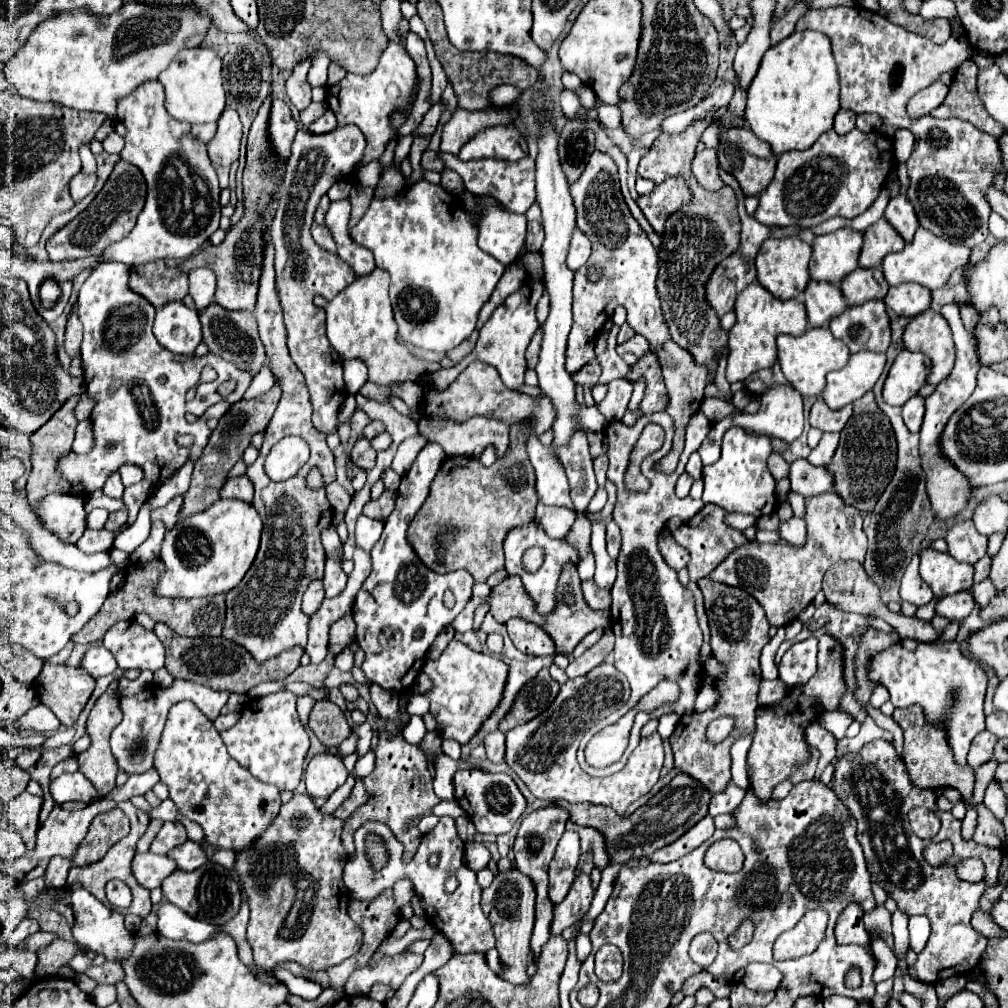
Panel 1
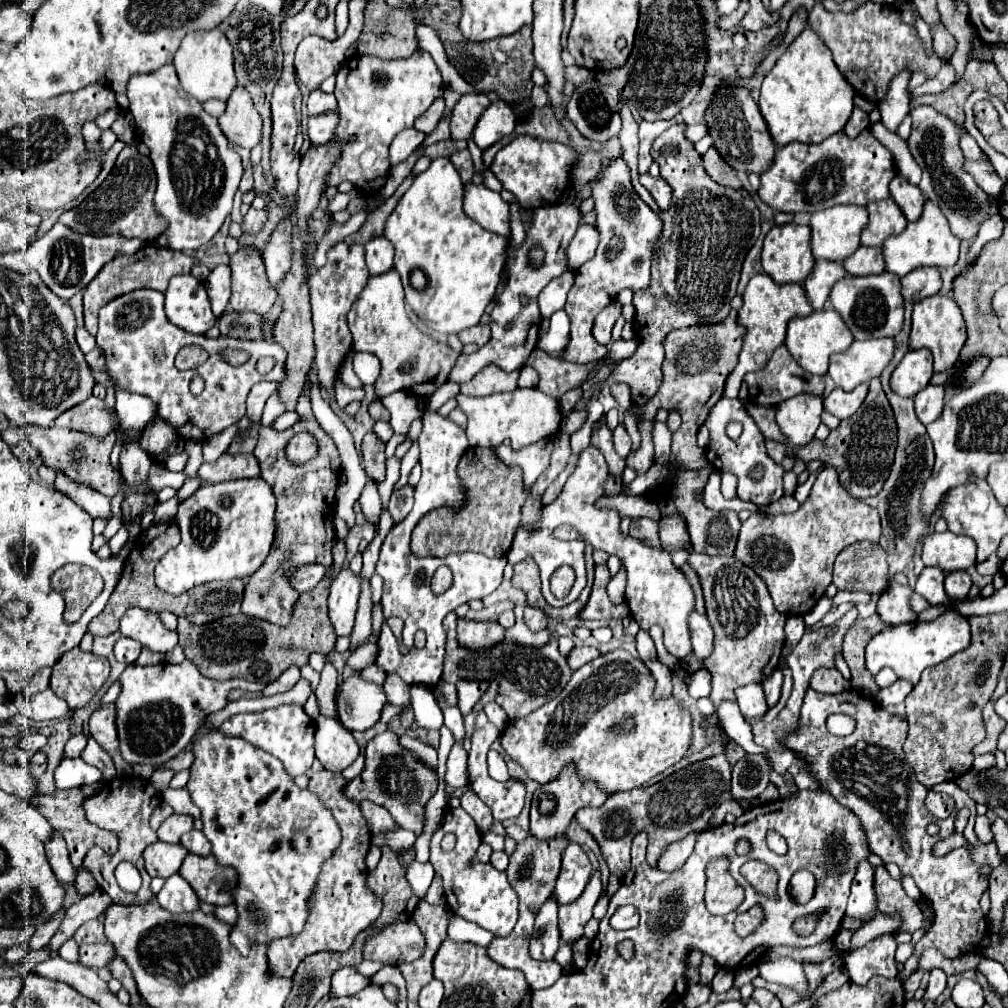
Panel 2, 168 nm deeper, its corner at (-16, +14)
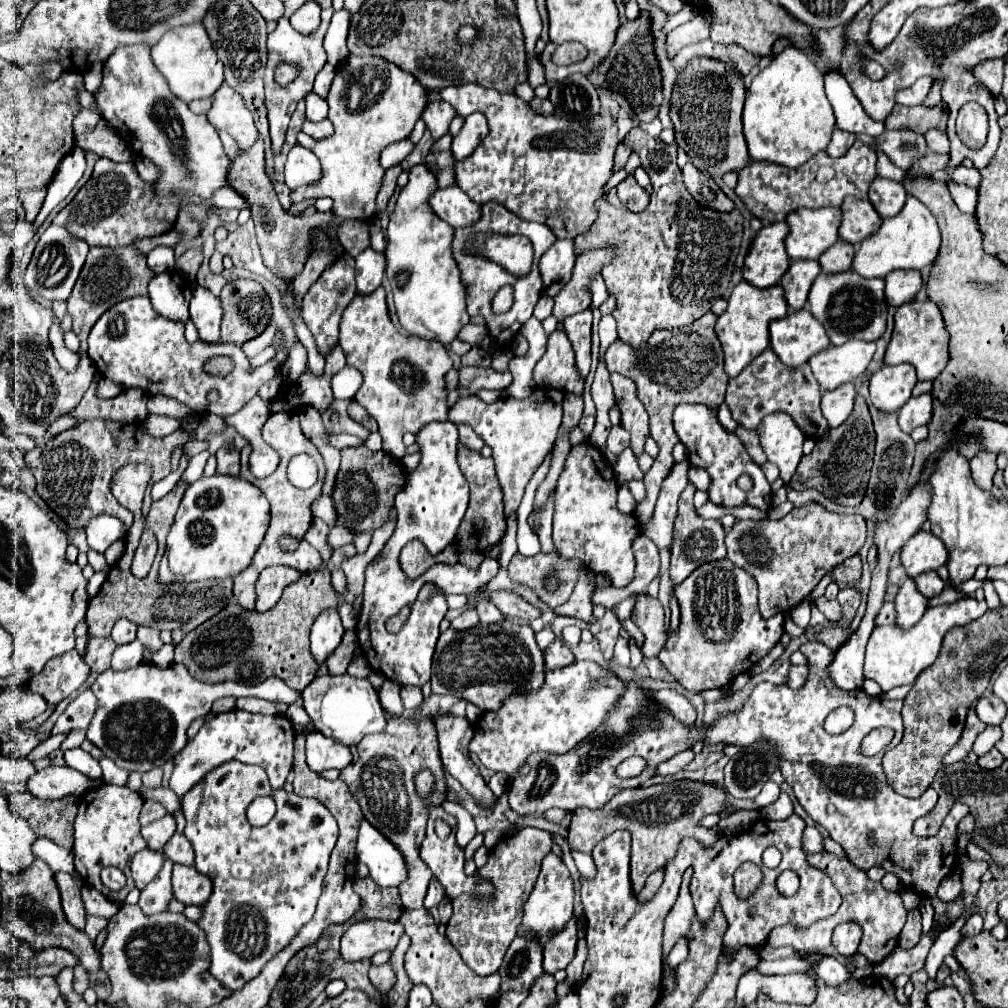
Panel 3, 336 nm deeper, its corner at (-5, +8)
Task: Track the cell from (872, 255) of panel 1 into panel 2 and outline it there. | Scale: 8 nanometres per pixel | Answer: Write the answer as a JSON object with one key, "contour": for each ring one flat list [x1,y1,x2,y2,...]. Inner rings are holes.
{"contour":[[892,198,884,202,872,202,866,208,870,214,870,222,862,234,864,246,882,246,888,236,900,234,908,224,902,210]]}

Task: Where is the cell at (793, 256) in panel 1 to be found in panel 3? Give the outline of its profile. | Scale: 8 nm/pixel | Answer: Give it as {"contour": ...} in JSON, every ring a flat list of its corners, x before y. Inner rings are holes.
{"contour":[[785,222,767,224,757,232,745,256,745,268,743,268,745,282,757,288,769,288,781,280,785,268,789,268,789,256,783,244,787,232,789,226]]}

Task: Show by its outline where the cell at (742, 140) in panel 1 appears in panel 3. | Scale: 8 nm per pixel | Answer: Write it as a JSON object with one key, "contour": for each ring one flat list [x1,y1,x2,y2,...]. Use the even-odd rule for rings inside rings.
{"contour":[[693,58,685,70,677,74,673,94,671,94,671,108,669,116,675,126,675,142,679,148,687,152,691,162,695,164,697,170,701,170,707,176,723,176,725,172,731,170,741,170,749,164,747,156,747,144,743,136,743,122,741,122,741,112,743,112,743,102,745,102,745,84,741,78,741,72,725,62,719,62,715,58]]}

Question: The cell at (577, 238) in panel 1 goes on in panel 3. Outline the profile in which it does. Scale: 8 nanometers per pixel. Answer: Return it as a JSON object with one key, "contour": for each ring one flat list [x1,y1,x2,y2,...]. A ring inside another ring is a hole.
{"contour":[[557,240,539,260,539,272,543,280,543,294,555,296,569,280,575,266,573,240]]}

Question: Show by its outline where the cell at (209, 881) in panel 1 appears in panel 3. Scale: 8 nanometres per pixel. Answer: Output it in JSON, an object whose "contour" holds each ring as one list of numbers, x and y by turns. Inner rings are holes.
{"contour":[[173,866,173,898,179,902,201,906,211,894,211,880,197,872,195,866]]}

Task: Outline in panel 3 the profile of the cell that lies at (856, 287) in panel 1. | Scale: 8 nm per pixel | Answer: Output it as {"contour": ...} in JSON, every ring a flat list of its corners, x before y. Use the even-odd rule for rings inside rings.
{"contour":[[837,240,831,248,827,248,821,256,819,256,819,264,823,272,845,272,851,270,851,262,853,262,853,244,845,242,845,240]]}

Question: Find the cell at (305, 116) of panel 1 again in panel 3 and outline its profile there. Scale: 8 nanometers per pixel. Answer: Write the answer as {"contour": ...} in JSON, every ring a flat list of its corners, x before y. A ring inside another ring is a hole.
{"contour":[[323,120,323,122,305,122,303,124,303,132,309,134,313,140,321,140,321,138,329,138,333,134,333,124,329,120]]}

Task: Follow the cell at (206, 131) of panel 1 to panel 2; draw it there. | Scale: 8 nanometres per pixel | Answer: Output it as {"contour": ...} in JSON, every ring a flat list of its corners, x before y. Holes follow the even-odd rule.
{"contour":[[208,100,202,106,204,106,204,112,208,112,214,118,220,118,226,112,226,102,220,102,220,100]]}

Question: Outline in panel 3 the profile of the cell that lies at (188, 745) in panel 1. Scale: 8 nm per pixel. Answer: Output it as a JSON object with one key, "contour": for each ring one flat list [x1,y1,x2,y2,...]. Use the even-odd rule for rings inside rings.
{"contour":[[237,760,221,764,195,784,183,798,181,808,187,820,185,836,195,850,195,868,213,880,213,892,209,900,201,906,203,914,195,922,207,936,211,948,209,972,231,992,243,988,253,980,263,966,277,956,289,942,299,934,299,930,313,918,317,900,321,896,323,878,329,866,329,854,337,842,337,820,329,810,313,800,293,794,293,800,285,790,273,790,267,774,261,766,245,766],[257,796,271,796,277,804,277,812,269,824,255,828,247,822,245,810]]}

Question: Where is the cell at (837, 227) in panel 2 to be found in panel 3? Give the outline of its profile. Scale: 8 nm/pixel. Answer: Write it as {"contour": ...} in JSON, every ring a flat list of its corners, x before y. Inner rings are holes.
{"contour":[[799,208,785,220,789,234,785,250,791,260,817,260,825,248,833,246,837,236,837,222,841,222,839,208]]}

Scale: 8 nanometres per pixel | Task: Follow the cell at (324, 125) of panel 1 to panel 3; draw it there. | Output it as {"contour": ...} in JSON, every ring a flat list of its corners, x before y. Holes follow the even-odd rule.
{"contour":[[293,146,285,162,285,184,295,190,299,186,311,186,321,180,321,162,317,156,301,146]]}

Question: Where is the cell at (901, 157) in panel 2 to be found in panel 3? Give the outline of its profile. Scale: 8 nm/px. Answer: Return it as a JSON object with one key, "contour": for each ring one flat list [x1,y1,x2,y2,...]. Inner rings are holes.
{"contour":[[909,196,903,210,897,216,883,218,881,228,861,242,859,250,855,250,851,268,865,278,883,278,887,272,897,268,923,270,929,264,933,264,939,244,941,244,941,234,935,216,929,212,929,208,925,208,925,204],[907,218,919,218,919,220,907,220]]}

